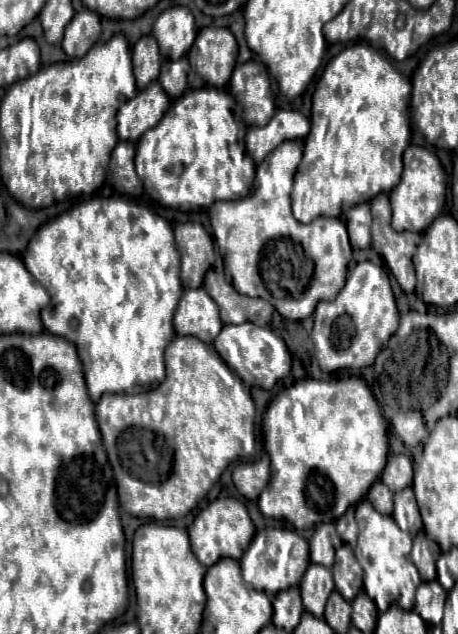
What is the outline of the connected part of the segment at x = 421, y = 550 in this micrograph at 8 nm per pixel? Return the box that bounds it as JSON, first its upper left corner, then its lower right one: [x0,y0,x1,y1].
[410,533,441,581]

